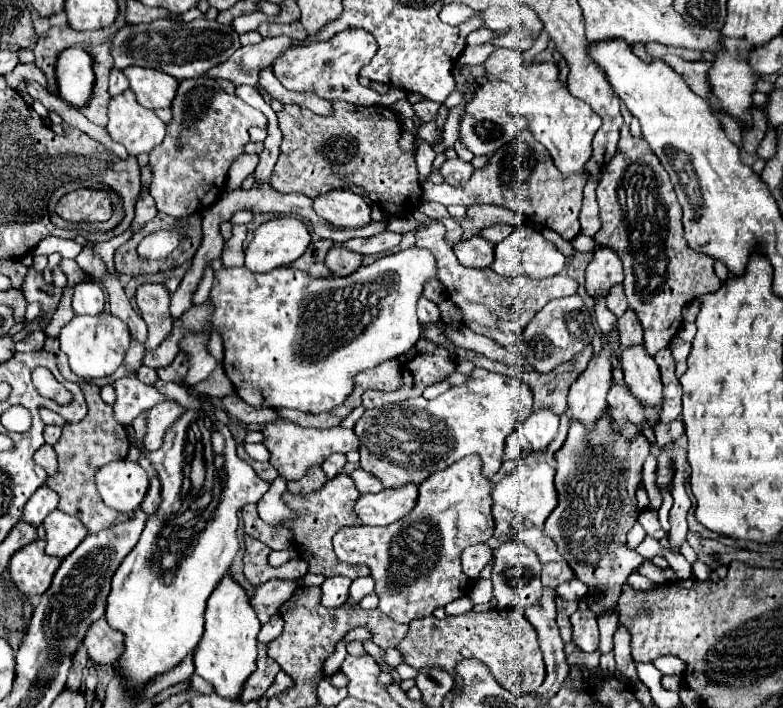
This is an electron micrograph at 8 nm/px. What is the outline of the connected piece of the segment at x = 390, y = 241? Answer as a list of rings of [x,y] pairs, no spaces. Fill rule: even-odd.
[[[386,230],[386,232],[382,232],[382,234],[374,236],[374,238],[356,238],[356,240],[350,240],[344,246],[348,250],[358,252],[358,254],[380,254],[384,250],[394,248],[398,242],[400,242],[400,234]]]

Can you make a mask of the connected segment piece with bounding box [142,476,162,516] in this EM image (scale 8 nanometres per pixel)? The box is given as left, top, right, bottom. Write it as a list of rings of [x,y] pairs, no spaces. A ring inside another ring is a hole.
[[[154,476],[154,478],[150,480],[148,494],[146,494],[144,502],[142,502],[142,510],[144,510],[144,512],[150,516],[150,514],[154,514],[154,512],[158,510],[160,502],[162,502],[162,498],[160,498],[160,480]]]

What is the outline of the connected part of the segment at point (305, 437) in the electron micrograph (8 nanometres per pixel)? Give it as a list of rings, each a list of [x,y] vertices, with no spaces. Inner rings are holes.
[[[280,418],[274,424],[266,424],[264,436],[266,436],[266,442],[264,444],[270,450],[270,464],[286,480],[300,478],[302,474],[306,474],[308,466],[322,464],[332,452],[344,452],[344,454],[348,454],[352,450],[358,450],[358,446],[360,446],[358,444],[358,436],[350,428],[344,428],[344,426],[336,426],[336,428],[330,428],[330,430],[300,428],[300,426],[292,424],[286,418]]]

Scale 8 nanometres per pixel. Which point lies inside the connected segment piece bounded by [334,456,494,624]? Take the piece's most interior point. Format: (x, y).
(454, 510)

